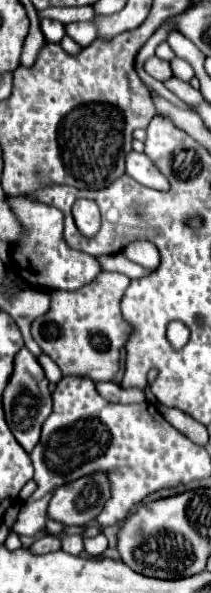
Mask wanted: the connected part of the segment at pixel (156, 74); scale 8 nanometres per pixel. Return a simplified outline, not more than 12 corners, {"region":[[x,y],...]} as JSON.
{"region":[[155,57],[145,61],[145,69],[153,79],[167,81],[173,77],[169,61]]}

